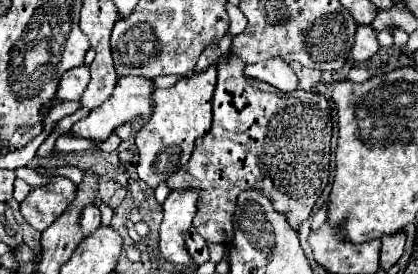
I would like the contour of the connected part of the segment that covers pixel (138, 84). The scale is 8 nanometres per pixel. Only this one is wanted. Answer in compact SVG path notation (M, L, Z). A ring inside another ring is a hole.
M139 75L119 77L113 95L103 105L93 109L85 119L81 119L81 121L85 121L85 125L83 123L73 125L73 129L71 129L73 135L77 135L77 137L85 135L85 139L91 139L91 141L105 141L117 125L127 123L127 121L131 121L131 119L135 119L139 115L151 117L151 113L153 113L153 91L155 91L153 79L139 77Z

